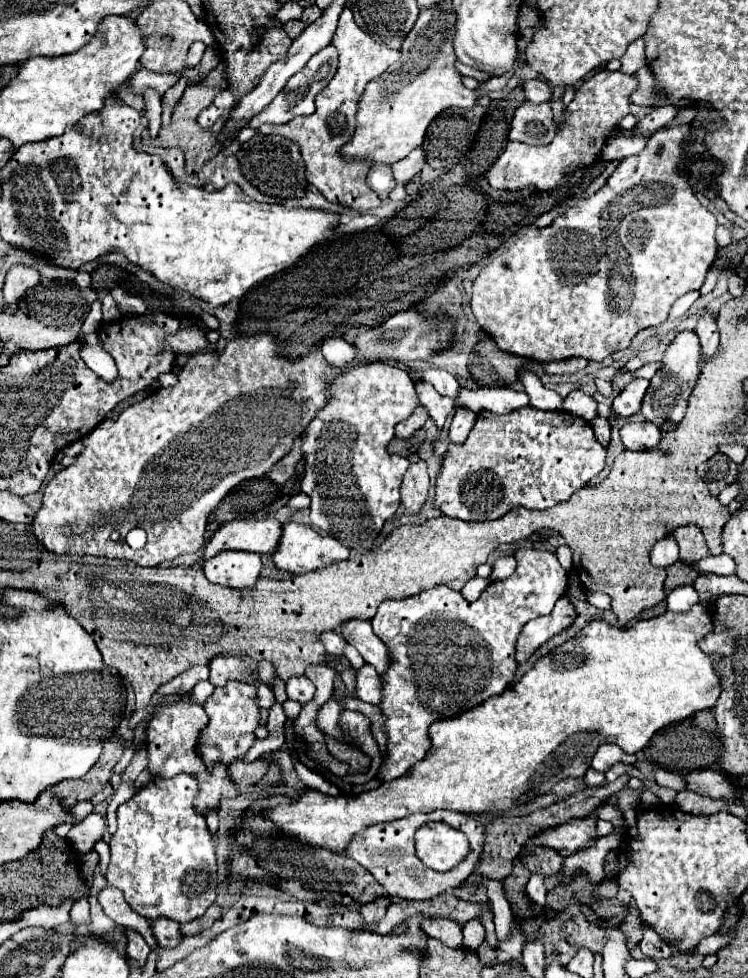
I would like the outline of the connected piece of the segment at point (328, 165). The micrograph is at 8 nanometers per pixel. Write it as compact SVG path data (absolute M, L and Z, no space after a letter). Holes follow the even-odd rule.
M343 9L339 17L337 31L331 39L333 47L337 47L339 53L339 65L337 73L331 79L331 83L317 95L317 109L309 117L295 117L285 125L265 125L263 133L265 135L283 135L301 147L303 161L307 165L305 177L311 185L315 185L329 201L349 205L357 211L369 211L373 207L381 205L381 199L377 193L367 185L367 173L369 173L369 163L361 161L347 161L341 155L341 147L353 137L355 125L357 125L357 103L371 79L377 75L385 73L389 65L399 61L399 51L389 49L387 45L375 43L365 31L361 31L355 21L353 13L349 9ZM353 23L353 25L349 25Z

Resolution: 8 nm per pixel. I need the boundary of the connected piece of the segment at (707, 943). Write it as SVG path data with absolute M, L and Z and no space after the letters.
M731 929L723 935L711 935L711 937L705 937L693 951L695 953L701 953L701 955L715 955L723 945L727 945L729 941L729 935L731 935Z

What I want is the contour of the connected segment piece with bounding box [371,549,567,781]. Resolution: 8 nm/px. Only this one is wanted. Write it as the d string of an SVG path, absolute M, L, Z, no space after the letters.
M519 549L517 551L517 569L511 577L503 581L493 581L477 601L467 601L459 591L445 587L423 589L405 599L393 599L379 605L377 615L371 625L375 635L389 645L393 655L393 665L383 677L383 701L379 703L381 711L387 717L387 761L379 769L383 781L393 781L401 777L409 767L421 761L431 747L427 729L433 721L455 717L469 711L475 705L481 705L493 695L501 695L507 685L511 685L517 673L515 643L523 625L539 615L547 615L555 601L565 595L567 589L567 571L561 567L557 557L551 551L537 549Z

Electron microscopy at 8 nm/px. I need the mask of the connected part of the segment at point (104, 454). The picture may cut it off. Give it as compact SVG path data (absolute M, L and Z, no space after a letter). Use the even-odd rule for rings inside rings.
M417 309L401 311L389 317L381 327L357 335L353 347L359 357L343 369L327 367L319 347L313 347L305 357L289 359L279 353L277 337L265 333L245 339L235 337L221 353L193 353L181 369L177 385L153 391L143 401L127 407L117 421L105 419L83 437L85 451L73 465L55 473L55 477L47 483L43 505L33 519L33 533L47 551L61 555L127 559L147 567L175 559L177 555L195 553L205 545L201 539L205 539L203 535L209 513L231 489L247 479L267 475L271 467L293 449L295 439L309 427L315 413L329 401L329 383L333 383L339 373L375 361L391 359L407 363L427 359L435 351L449 345L451 333L453 329L449 321L433 325L427 323ZM133 527L147 531L147 545L141 551L135 551L125 543L125 535Z

